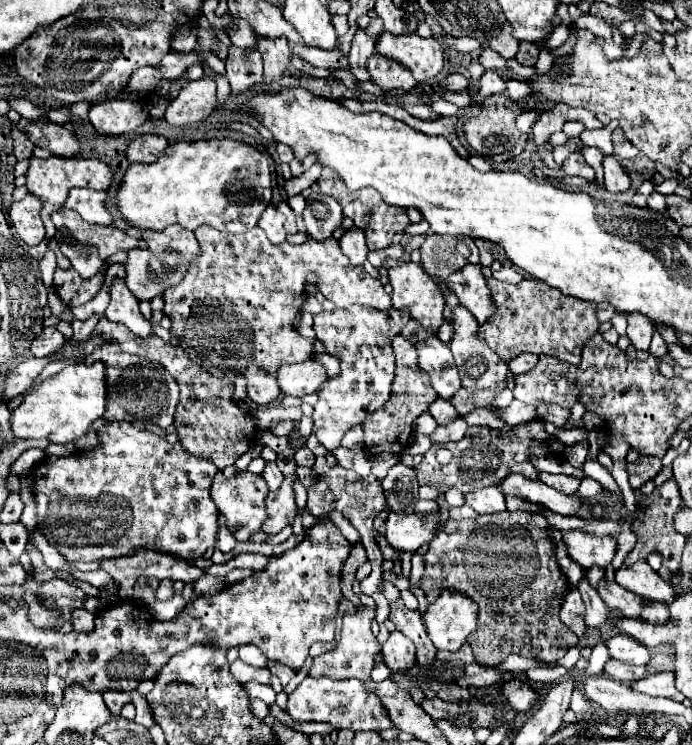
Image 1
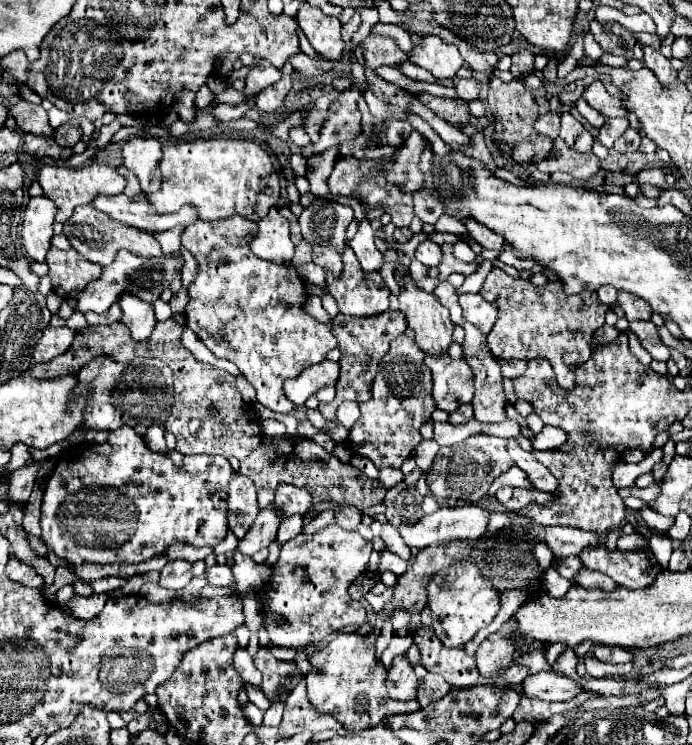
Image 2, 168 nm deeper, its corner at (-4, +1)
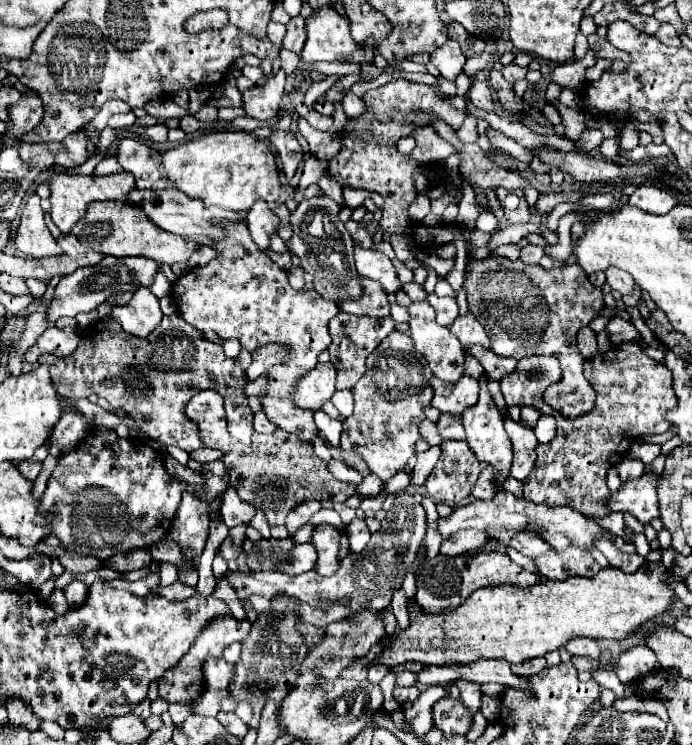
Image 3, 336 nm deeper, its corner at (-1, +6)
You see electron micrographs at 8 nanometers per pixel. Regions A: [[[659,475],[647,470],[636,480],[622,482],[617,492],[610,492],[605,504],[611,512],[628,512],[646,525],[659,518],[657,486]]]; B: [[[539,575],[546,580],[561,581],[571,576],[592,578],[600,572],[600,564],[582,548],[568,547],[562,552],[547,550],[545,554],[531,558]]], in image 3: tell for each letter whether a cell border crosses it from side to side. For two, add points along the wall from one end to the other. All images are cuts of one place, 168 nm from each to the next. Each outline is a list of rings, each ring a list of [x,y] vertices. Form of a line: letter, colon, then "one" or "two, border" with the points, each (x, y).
A: one
B: one

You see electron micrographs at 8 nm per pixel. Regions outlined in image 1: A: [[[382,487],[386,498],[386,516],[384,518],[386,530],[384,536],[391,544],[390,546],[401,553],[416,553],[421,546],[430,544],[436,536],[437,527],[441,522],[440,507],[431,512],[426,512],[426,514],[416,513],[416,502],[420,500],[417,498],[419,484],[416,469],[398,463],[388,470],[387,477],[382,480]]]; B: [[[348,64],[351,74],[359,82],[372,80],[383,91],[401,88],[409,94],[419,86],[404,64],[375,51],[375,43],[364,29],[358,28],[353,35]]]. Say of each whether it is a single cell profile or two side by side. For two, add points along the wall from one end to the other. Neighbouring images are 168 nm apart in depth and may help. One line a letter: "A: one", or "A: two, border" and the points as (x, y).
A: two, border (415, 513), (388, 512), (386, 514)
B: two, border (374, 50), (365, 64), (372, 79)

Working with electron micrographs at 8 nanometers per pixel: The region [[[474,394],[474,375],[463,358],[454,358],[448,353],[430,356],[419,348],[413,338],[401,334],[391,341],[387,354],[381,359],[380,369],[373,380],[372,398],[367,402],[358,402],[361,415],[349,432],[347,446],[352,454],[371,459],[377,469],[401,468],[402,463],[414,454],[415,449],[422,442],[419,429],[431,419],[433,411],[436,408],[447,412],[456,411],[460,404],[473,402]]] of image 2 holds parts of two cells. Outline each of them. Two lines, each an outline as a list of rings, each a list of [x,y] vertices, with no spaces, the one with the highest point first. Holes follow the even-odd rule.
[[[405,334],[396,337],[375,374],[372,398],[367,402],[358,402],[361,415],[349,432],[347,446],[352,454],[371,459],[377,469],[401,468],[422,442],[419,429],[431,419],[437,408],[432,397],[432,375],[424,363],[425,356],[413,338]]]
[[[442,353],[440,356],[426,354],[424,363],[429,367],[432,375],[432,397],[438,409],[453,412],[460,404],[473,402],[475,394],[474,375],[469,364],[463,358],[454,358],[448,353]]]

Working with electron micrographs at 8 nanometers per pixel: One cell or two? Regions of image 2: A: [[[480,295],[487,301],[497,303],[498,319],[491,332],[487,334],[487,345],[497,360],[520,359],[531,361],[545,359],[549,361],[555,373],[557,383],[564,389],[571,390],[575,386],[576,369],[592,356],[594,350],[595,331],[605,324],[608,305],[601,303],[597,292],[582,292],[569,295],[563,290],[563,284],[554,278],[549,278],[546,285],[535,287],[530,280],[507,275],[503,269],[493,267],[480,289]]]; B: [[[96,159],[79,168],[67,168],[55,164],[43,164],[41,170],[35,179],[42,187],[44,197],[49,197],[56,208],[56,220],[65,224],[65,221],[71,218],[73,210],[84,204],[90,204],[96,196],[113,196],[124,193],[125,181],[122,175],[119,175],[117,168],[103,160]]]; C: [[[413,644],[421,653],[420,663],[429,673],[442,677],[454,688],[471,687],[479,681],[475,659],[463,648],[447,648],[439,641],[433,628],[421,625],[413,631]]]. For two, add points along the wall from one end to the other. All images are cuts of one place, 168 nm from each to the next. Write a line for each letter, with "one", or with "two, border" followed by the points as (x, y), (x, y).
A: one
B: one
C: one

